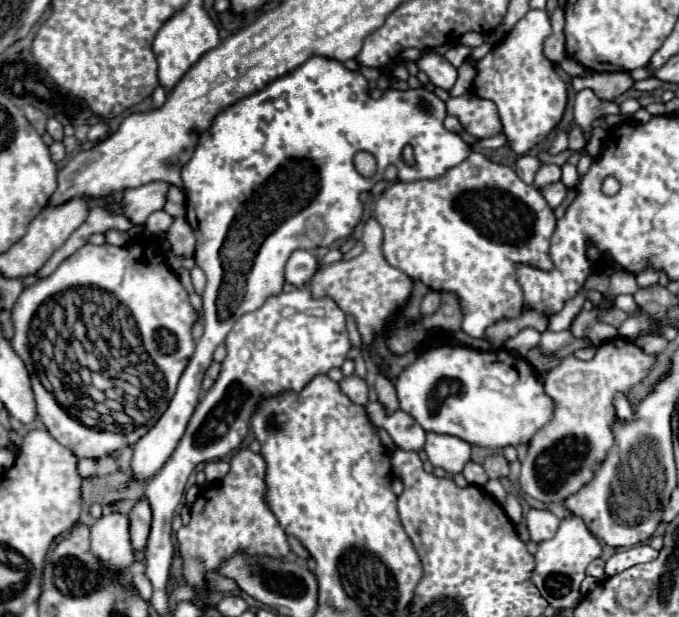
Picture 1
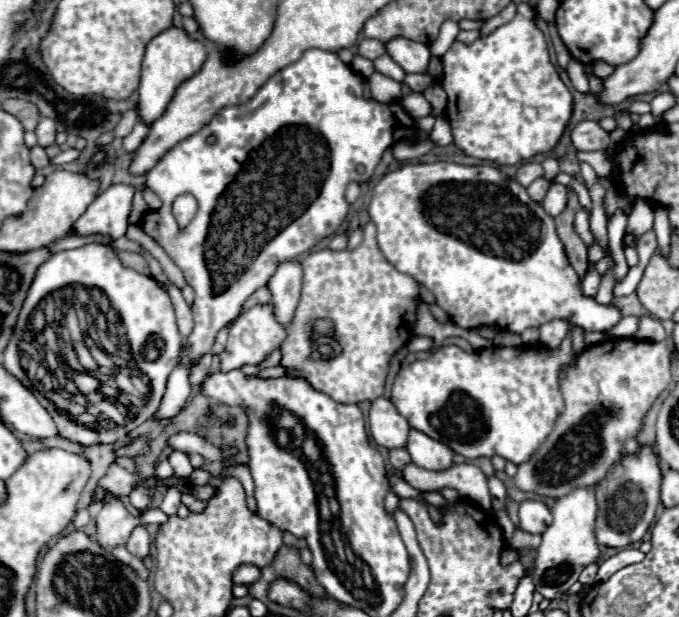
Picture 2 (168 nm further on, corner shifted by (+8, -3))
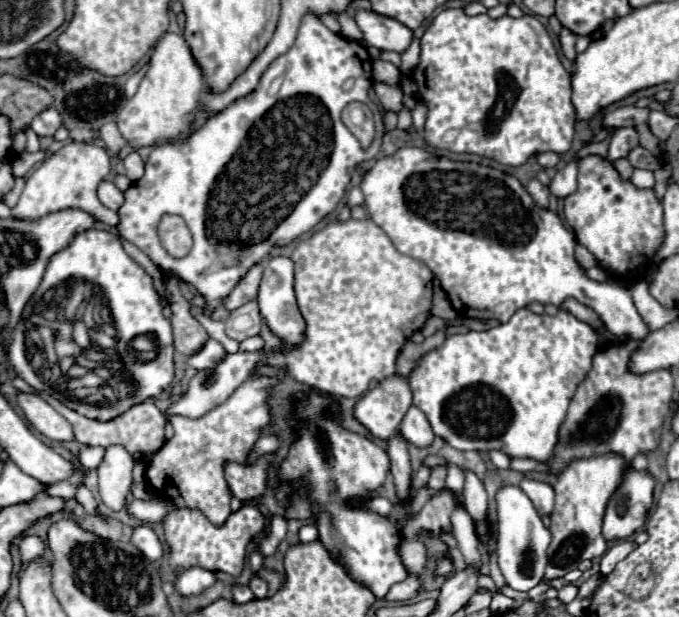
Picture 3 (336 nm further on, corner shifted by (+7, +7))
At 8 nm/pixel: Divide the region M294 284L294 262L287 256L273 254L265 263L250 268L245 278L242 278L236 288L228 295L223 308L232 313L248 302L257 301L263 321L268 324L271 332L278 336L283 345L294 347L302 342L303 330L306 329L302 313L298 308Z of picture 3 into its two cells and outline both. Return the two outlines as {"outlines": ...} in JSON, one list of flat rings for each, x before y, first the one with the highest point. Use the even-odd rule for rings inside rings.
{"outlines":[[[273,254,263,265,263,276,258,290,257,304,260,307,263,321,269,329,281,340,283,345,294,347,303,339,303,330,306,329,303,316,298,308,294,284,294,262,287,256]],[[257,264,257,266,250,268,245,278,242,278,236,288,228,295,228,298,224,301,223,308,232,313,248,302,257,301,262,276,262,264]]]}

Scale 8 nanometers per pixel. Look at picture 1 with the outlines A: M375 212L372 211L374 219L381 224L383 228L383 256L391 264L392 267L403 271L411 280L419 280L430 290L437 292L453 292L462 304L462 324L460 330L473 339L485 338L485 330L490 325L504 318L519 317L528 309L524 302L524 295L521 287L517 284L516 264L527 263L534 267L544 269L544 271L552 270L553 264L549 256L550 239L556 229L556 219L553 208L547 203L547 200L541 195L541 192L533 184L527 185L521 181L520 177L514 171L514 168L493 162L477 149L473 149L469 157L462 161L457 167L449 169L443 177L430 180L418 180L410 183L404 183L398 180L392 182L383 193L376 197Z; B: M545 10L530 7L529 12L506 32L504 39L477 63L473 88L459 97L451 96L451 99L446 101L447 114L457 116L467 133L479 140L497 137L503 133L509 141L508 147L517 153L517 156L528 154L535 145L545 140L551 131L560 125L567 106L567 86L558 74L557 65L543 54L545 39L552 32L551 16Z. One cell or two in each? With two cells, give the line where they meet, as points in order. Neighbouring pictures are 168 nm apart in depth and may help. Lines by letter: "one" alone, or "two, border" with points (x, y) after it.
A: one
B: two, border (469, 91), (493, 102), (497, 109), (502, 132)

